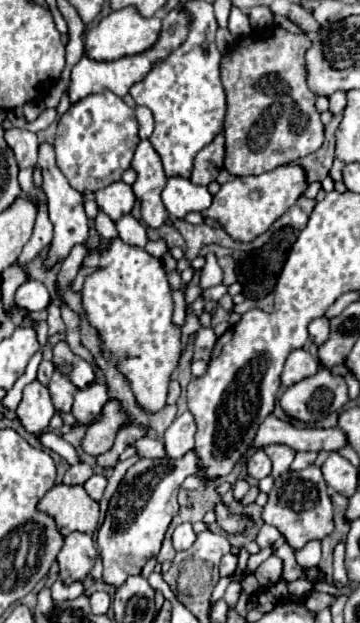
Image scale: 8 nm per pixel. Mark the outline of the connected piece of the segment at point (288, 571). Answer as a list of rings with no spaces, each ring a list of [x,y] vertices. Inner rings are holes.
[[[283,544],[281,548],[277,548],[277,554],[283,556],[283,578],[285,578],[287,582],[295,582],[295,580],[303,578],[305,568],[297,564],[297,560],[295,560],[295,556],[291,554],[291,548],[289,548],[287,544]]]

